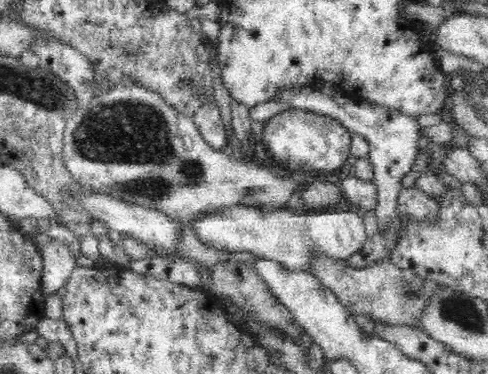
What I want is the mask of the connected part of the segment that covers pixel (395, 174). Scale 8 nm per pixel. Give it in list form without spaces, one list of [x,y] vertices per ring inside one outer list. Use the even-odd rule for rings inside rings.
[[[310,88],[293,89],[281,93],[278,100],[286,100],[291,104],[291,109],[314,110],[319,114],[331,116],[345,124],[350,131],[361,134],[370,144],[369,158],[374,165],[373,180],[378,185],[378,206],[374,213],[378,224],[378,231],[383,231],[390,226],[392,216],[398,208],[398,196],[402,192],[402,180],[418,158],[418,146],[423,138],[422,126],[414,116],[403,114],[396,110],[388,110],[384,106],[372,105],[366,102],[350,100],[344,107],[339,106],[332,98],[320,90]]]

